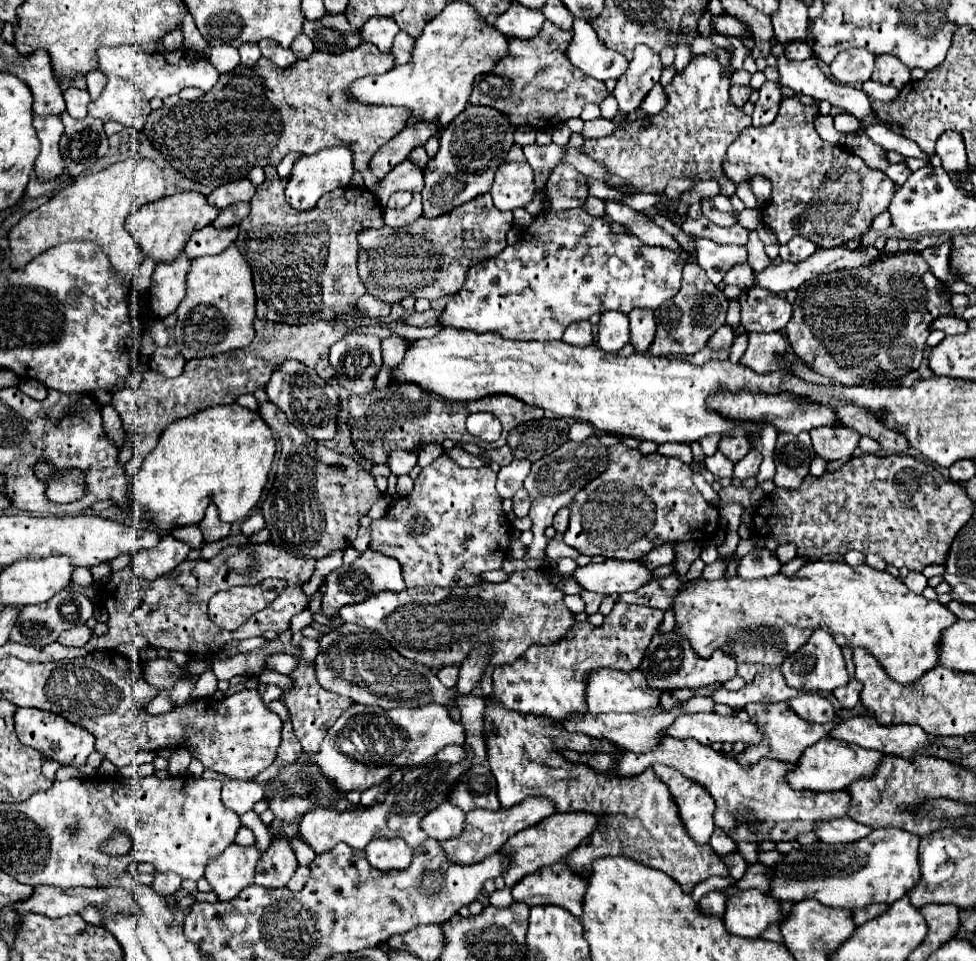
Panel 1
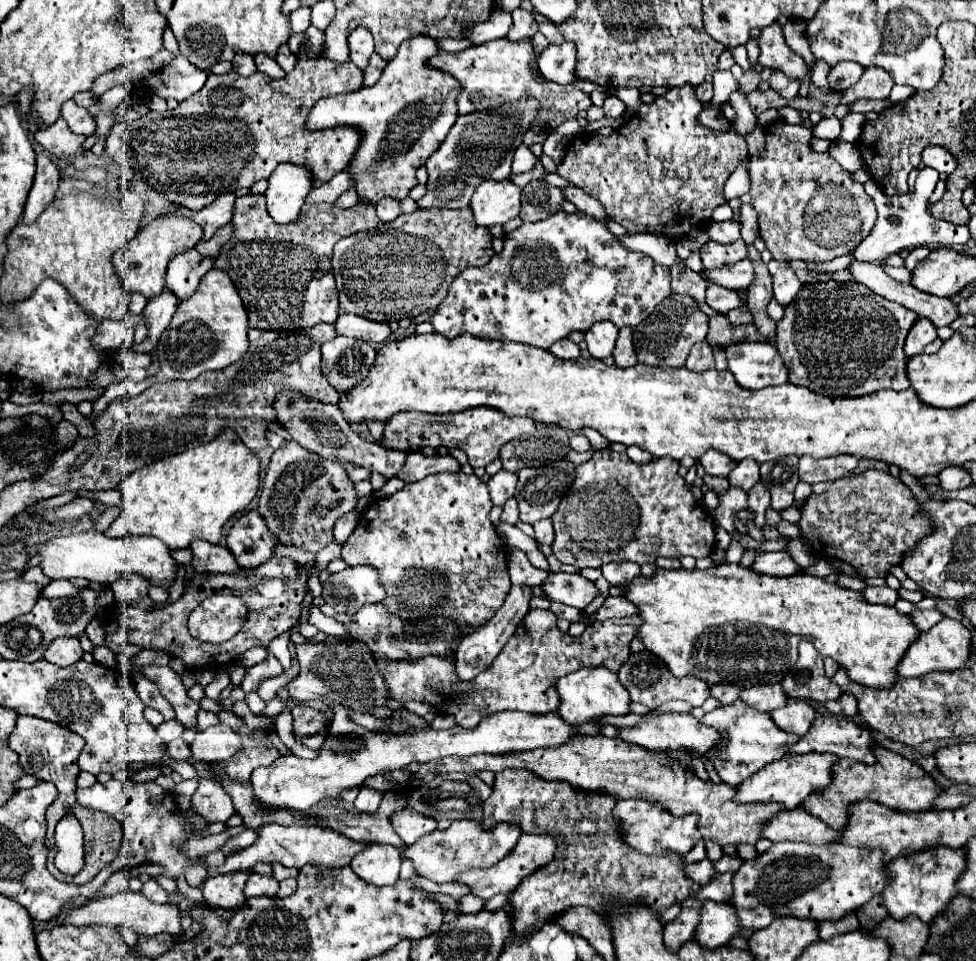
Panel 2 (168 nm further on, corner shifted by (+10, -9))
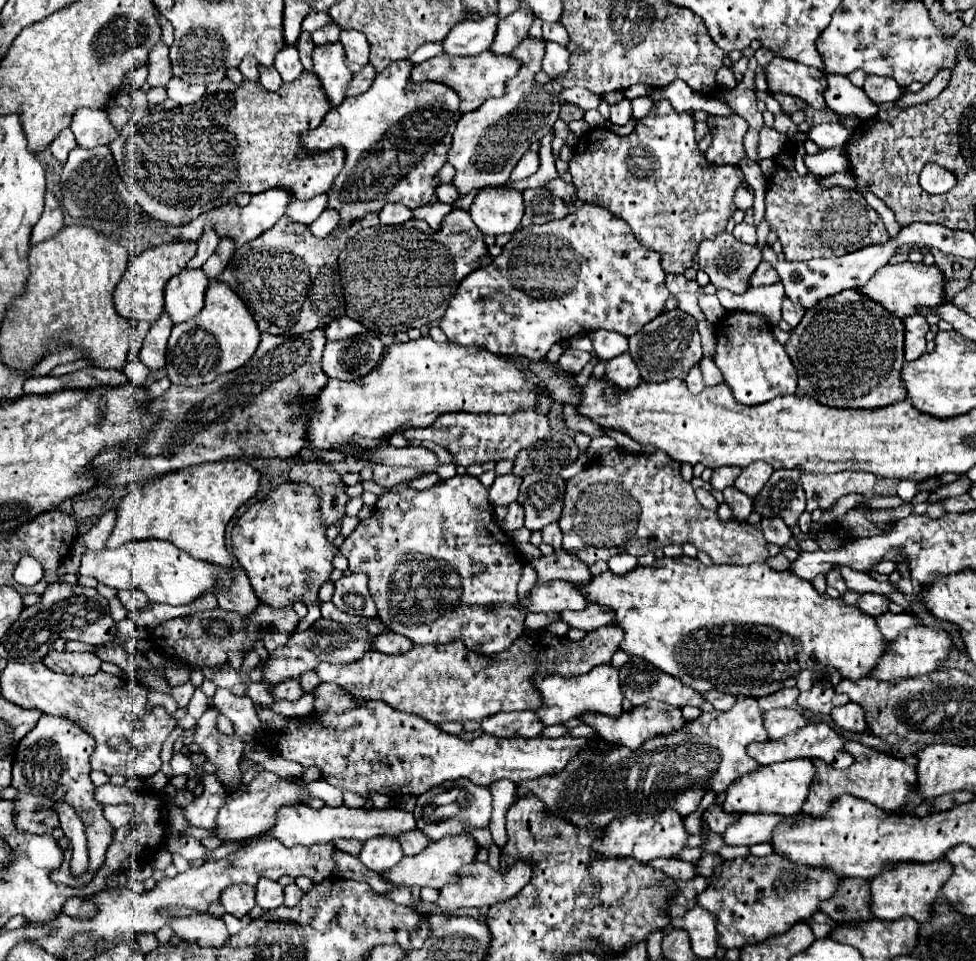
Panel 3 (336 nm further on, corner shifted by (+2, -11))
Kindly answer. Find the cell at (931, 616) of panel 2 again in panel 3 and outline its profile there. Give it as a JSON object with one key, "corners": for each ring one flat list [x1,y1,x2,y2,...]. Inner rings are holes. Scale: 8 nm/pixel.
{"corners":[[884,612,882,616,876,616,876,624,878,624,878,630,880,634,886,638,886,640,894,640,894,636,898,636,898,632,902,632,904,628,912,628,912,626,918,626,920,622,910,616,910,614,894,614,894,612]]}

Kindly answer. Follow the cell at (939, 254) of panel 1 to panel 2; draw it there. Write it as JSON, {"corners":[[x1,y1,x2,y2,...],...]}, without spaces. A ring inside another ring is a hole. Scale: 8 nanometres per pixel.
{"corners":[[914,248,914,250,908,254,908,258,904,260,904,266,906,266,908,270,914,270,914,266,916,266,922,258,926,258,926,254,930,254,928,248]]}

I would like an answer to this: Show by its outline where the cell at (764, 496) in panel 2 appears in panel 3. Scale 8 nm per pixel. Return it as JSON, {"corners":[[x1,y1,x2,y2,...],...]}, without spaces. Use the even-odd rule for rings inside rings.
{"corners":[[762,520,760,524,762,532,764,532,764,538,770,542,770,544,776,544,776,546,786,546,788,540,792,538,790,534,790,528,782,522,782,520]]}

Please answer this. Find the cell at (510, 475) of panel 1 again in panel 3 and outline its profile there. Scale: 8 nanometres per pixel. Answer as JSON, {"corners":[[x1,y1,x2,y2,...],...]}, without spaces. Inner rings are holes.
{"corners":[[512,472,504,474,504,476,496,476,494,484,488,488,490,504,492,506,508,506,508,504,516,502,520,484,522,484,522,476,516,476]]}

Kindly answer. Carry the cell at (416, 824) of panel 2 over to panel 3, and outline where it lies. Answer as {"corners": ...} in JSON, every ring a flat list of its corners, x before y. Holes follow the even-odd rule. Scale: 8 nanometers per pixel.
{"corners":[[296,804,290,808,282,808,282,812,278,812,278,820,274,824,274,828,270,828,270,834,280,840,286,846,310,846,310,844,322,844,322,842,330,842,334,838,354,838,354,840,368,840,372,836,400,836,402,832,414,830,414,816,406,810,400,808,386,808,386,810,364,810,364,808,330,808,324,806,320,810,314,810,306,804]]}

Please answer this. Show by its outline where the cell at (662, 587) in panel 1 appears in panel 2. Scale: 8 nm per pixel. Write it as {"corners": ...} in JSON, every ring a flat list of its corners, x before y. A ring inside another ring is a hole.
{"corners":[[606,598,606,602,600,606,600,610,588,618,584,614,582,622,590,624,590,622,596,622,596,620,608,620,608,618,622,618,622,616,634,616,638,614,638,608,628,600,628,598]]}

